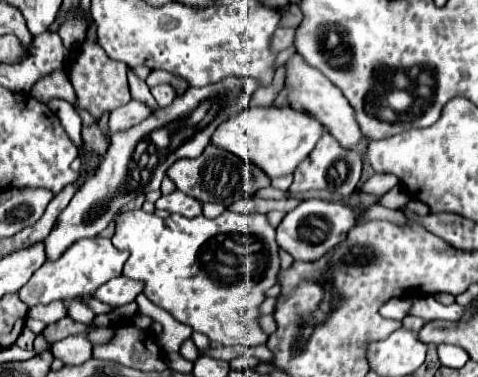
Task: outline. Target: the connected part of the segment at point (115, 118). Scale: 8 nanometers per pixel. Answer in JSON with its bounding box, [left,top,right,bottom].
[108,101,150,133]

